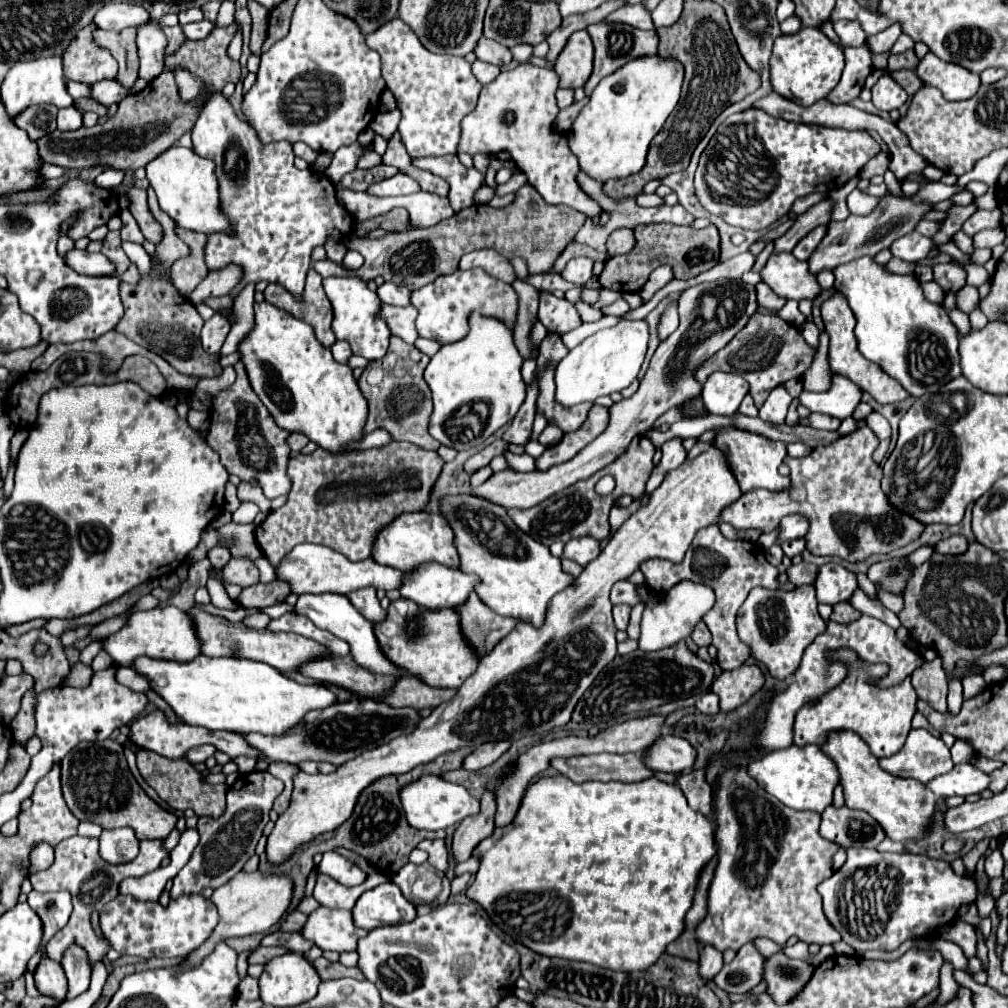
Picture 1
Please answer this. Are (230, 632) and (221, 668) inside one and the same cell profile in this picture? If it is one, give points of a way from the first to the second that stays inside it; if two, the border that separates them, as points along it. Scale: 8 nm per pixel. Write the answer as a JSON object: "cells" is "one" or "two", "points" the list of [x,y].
{"cells":"two","points":[[202,654],[214,658],[234,657],[265,662],[267,665],[272,665],[275,669],[281,671],[281,673],[288,675]]}

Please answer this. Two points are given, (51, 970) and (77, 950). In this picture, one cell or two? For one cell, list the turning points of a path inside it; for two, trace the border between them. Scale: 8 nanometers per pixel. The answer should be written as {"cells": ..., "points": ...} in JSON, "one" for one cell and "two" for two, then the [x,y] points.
{"cells":"two","points":[[60,962],[62,969],[64,970],[64,973],[66,975],[66,980],[68,981],[68,991],[66,1000]]}

